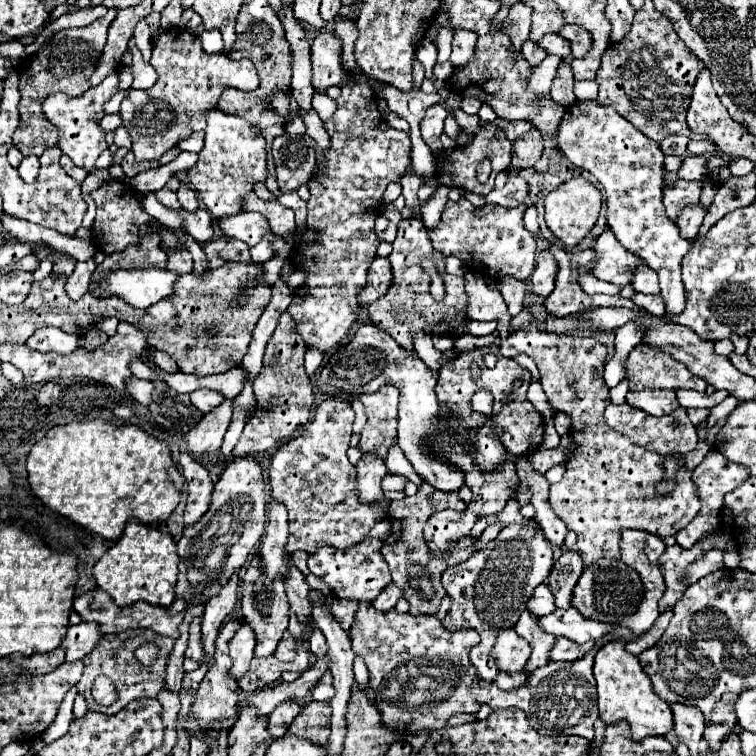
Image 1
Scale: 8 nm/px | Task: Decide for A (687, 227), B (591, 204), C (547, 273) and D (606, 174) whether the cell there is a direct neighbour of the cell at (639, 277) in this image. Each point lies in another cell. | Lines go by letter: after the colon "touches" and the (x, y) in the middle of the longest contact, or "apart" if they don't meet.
A: apart
B: apart
C: apart
D: touches (655, 273)

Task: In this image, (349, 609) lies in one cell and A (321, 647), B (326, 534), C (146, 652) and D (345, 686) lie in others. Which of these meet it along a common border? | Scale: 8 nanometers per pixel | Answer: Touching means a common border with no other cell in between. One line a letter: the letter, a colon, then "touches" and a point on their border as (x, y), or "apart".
A: apart
B: apart
C: apart
D: touches (337, 620)

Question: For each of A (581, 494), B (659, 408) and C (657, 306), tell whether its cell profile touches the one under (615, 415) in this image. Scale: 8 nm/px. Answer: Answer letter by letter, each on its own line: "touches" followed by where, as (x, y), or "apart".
A: touches (629, 437)
B: touches (649, 413)
C: apart

